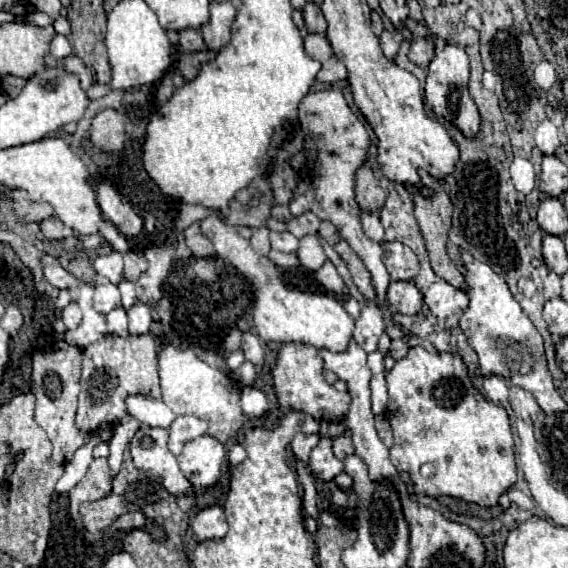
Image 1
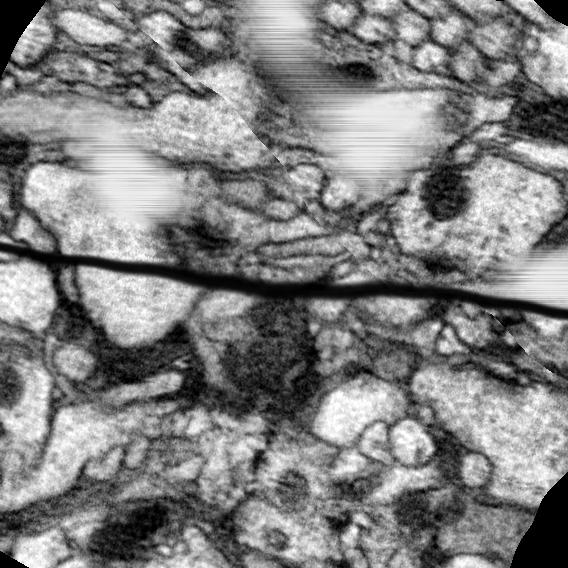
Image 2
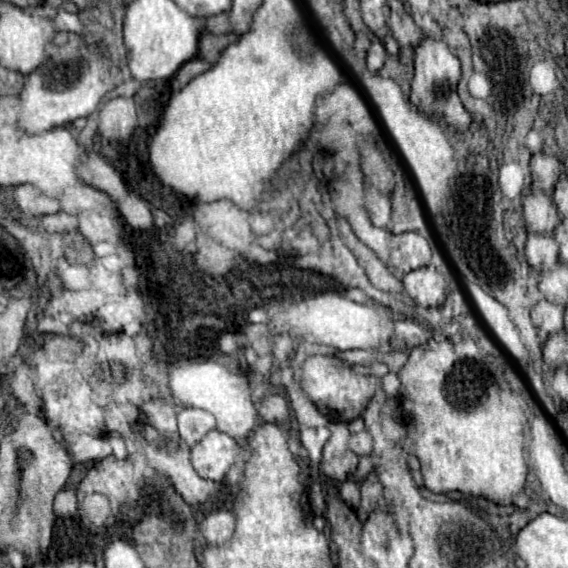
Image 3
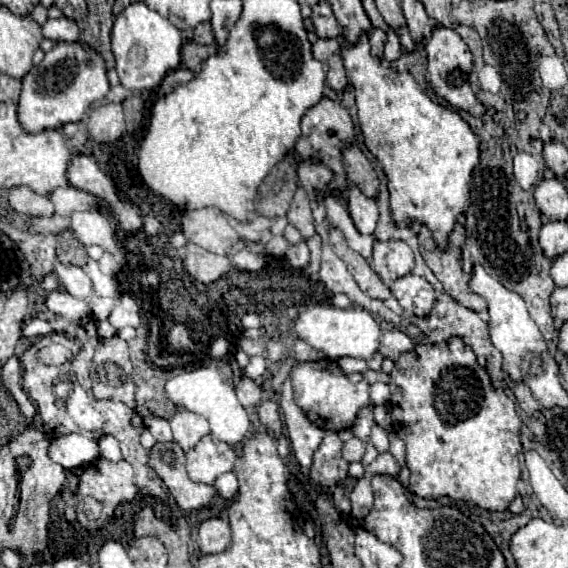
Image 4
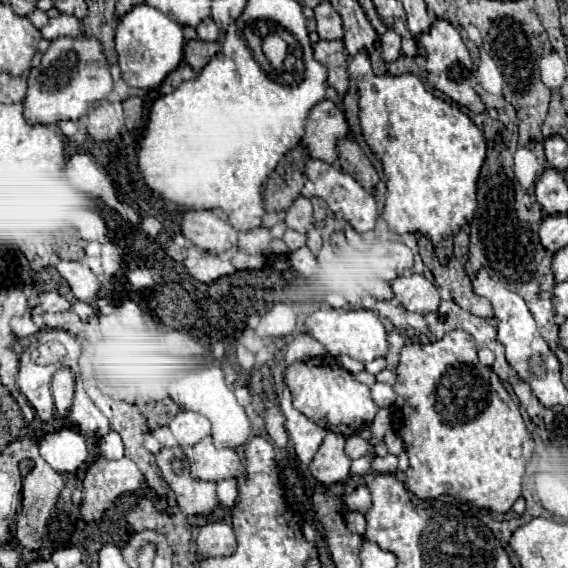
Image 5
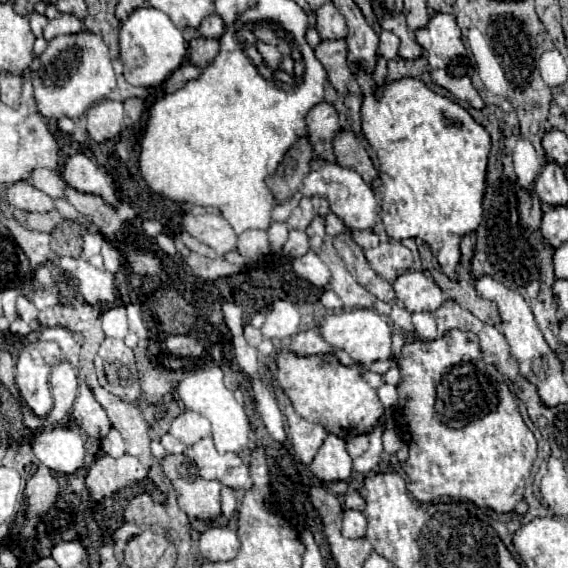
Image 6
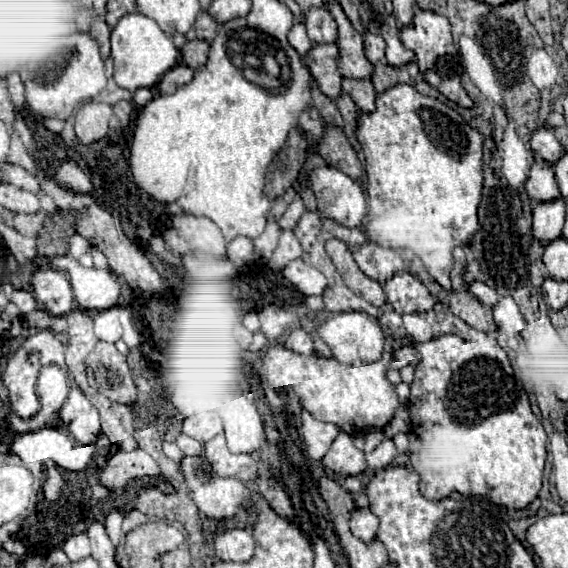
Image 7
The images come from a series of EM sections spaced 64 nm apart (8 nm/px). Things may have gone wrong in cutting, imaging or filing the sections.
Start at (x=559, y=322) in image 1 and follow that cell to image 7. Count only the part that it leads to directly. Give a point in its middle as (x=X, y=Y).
(x=557, y=294)

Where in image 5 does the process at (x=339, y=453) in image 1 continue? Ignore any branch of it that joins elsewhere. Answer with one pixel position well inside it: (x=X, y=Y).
(x=356, y=447)

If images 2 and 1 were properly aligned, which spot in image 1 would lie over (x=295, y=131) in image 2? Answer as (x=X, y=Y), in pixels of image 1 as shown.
(x=434, y=229)

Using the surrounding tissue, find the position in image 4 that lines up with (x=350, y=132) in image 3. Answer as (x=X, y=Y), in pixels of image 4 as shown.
(x=335, y=141)

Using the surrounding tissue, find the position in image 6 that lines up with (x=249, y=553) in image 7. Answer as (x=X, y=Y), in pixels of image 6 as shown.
(x=238, y=556)

